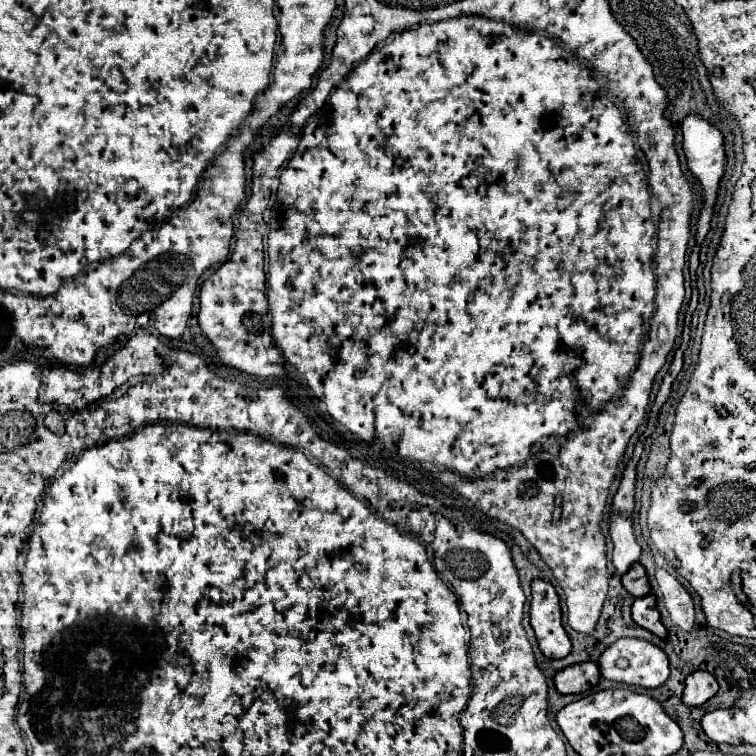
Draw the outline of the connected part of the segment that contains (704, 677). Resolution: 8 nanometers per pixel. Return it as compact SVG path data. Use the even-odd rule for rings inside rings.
M694 671L686 677L686 687L682 693L682 701L690 707L704 705L718 691L718 681L708 671Z

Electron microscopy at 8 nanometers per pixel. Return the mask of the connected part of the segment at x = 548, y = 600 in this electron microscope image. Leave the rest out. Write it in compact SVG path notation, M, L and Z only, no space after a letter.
M544 579L532 581L530 623L536 631L538 647L548 659L562 659L570 653L572 645L568 633L562 627L558 593Z

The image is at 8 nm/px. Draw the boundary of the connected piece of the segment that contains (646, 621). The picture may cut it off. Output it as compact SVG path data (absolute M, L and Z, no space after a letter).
M646 595L646 597L640 597L640 599L634 601L632 619L640 627L644 627L644 629L652 631L654 635L658 635L660 639L668 637L668 631L666 631L666 627L660 621L660 613L656 609L656 597L654 595Z

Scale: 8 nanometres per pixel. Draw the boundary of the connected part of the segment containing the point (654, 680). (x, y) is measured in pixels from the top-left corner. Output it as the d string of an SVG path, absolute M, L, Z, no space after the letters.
M620 639L616 643L612 643L600 657L598 661L602 677L616 681L616 683L628 683L628 685L642 685L642 687L660 687L662 683L666 683L666 679L670 677L670 667L668 667L668 655L644 641L644 639Z

